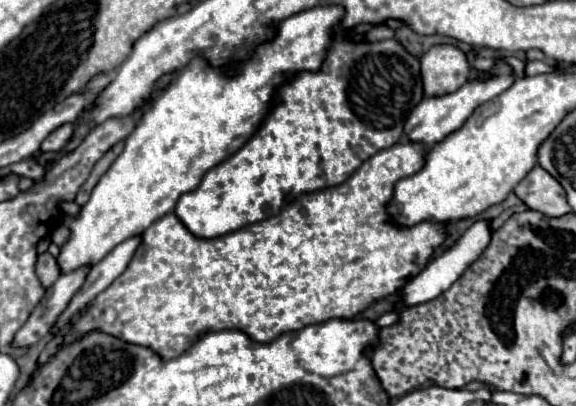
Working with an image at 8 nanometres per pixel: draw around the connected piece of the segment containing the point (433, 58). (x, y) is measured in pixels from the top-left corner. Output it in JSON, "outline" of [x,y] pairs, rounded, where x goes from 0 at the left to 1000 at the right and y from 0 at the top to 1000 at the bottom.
{"outline":[[[781,106],[747,116],[729,155],[736,234],[743,239],[792,224],[813,200],[816,185],[816,155],[809,131]]]}

